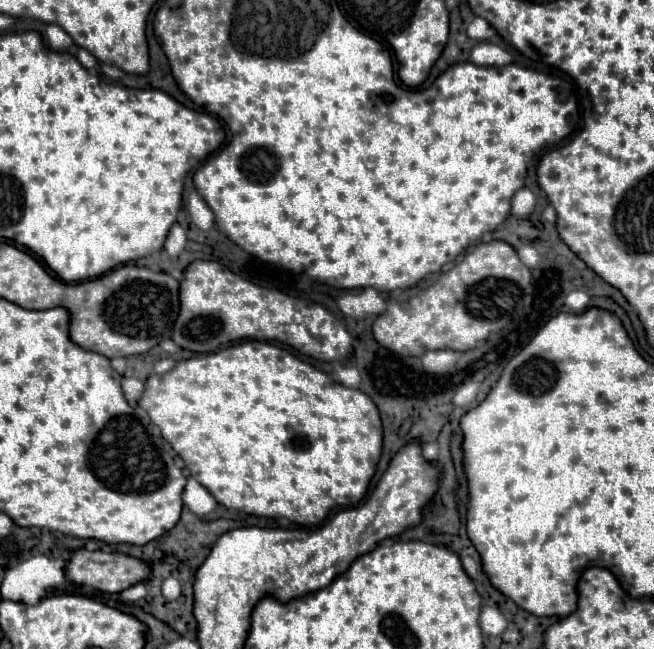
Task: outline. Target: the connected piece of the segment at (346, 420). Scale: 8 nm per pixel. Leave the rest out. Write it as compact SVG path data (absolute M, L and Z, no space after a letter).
M264 341L234 343L234 345L214 351L214 353L178 361L176 367L164 375L150 375L144 385L142 397L138 399L138 405L148 413L150 421L160 427L162 437L182 457L190 475L200 485L204 485L220 505L224 505L228 509L244 511L248 515L258 515L258 517L270 517L270 519L286 517L298 525L316 525L318 521L324 521L334 507L356 505L364 497L368 483L376 471L380 453L382 453L380 415L378 415L374 401L366 393L362 393L360 389L350 389L350 387L336 383L334 379L330 379L324 371L316 369L314 365L304 363L302 359L292 357L292 353L288 353L286 349L280 349L280 347Z

